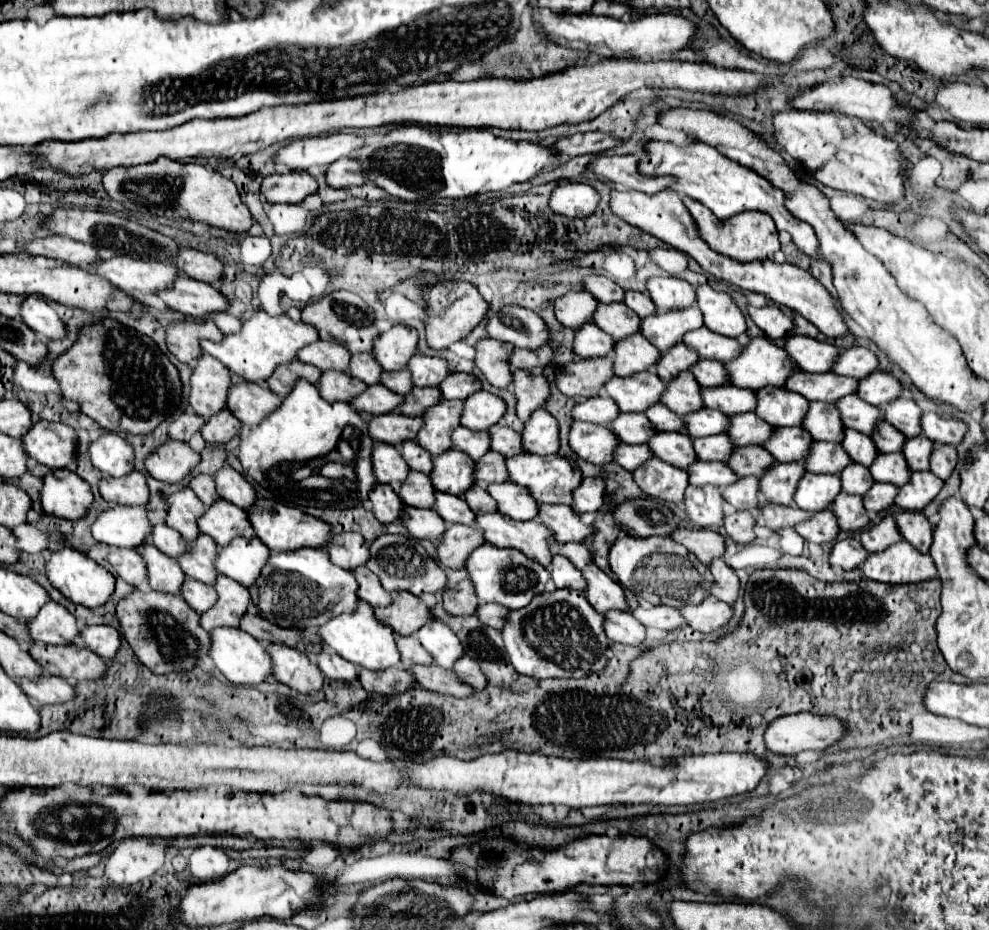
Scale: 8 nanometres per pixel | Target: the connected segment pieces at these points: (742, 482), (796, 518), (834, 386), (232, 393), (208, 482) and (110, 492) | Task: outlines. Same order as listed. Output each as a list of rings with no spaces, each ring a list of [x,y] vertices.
[[[753,476],[739,478],[735,484],[725,486],[723,498],[737,510],[757,510],[761,500],[759,500],[759,480]]]
[[[763,502],[759,508],[757,524],[767,526],[771,530],[779,530],[787,526],[797,526],[799,522],[805,522],[807,518],[811,518],[811,514],[797,506],[775,506],[775,504]]]
[[[795,372],[787,384],[787,390],[799,392],[807,400],[819,400],[819,402],[831,402],[835,404],[839,398],[847,394],[855,394],[859,388],[859,380],[851,376],[837,376],[837,374],[809,374],[809,372]]]
[[[235,380],[229,390],[227,408],[231,410],[231,414],[237,420],[241,420],[245,426],[253,428],[259,422],[263,422],[263,418],[267,418],[267,414],[271,414],[271,410],[277,410],[279,402],[281,402],[281,398],[277,394],[273,394],[267,386]]]
[[[205,474],[195,476],[189,486],[191,486],[191,490],[201,498],[201,502],[203,502],[205,506],[211,506],[211,504],[215,504],[215,502],[219,500],[219,494],[217,494],[217,488],[215,488],[213,476],[205,476]]]
[[[137,470],[121,478],[103,476],[99,490],[101,490],[101,496],[111,504],[147,506],[149,502],[149,488],[147,488],[145,474]]]

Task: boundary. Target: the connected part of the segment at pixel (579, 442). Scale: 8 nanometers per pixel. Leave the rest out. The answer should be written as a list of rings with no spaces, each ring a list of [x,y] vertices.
[[[573,422],[569,434],[571,450],[591,464],[607,464],[613,462],[611,454],[615,454],[615,446],[619,440],[607,426],[589,424],[589,422]]]

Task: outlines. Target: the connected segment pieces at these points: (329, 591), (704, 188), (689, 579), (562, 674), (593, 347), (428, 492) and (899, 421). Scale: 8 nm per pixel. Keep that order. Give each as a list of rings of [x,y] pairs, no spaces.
[[[301,548],[293,552],[271,554],[267,566],[263,568],[257,582],[251,586],[253,606],[261,610],[261,614],[285,628],[309,628],[323,626],[323,622],[339,616],[351,614],[355,610],[357,596],[357,580],[353,572],[343,570],[329,562],[327,550],[321,548]]]
[[[647,140],[645,146],[645,156],[639,158],[639,170],[643,176],[671,176],[675,178],[675,186],[671,186],[675,192],[685,194],[693,200],[699,200],[705,204],[719,220],[731,218],[739,212],[745,210],[759,210],[769,214],[777,230],[785,230],[793,236],[793,242],[809,256],[819,254],[819,242],[813,232],[813,228],[807,222],[801,222],[789,210],[785,208],[785,194],[771,186],[765,178],[755,174],[751,168],[745,168],[723,154],[719,154],[715,148],[701,144],[701,142],[691,142],[687,146],[679,146],[667,140]]]
[[[663,536],[617,538],[609,552],[609,566],[619,584],[641,596],[641,600],[651,604],[667,604],[673,608],[703,602],[713,584],[709,566],[701,564],[699,558],[695,558],[685,546],[679,546],[675,540]]]
[[[555,590],[537,594],[529,606],[523,610],[513,610],[503,626],[503,640],[509,652],[509,658],[519,674],[533,678],[583,678],[591,672],[599,672],[607,664],[605,650],[609,648],[609,640],[603,630],[603,614],[595,612],[595,608],[587,602],[585,592],[577,590]]]
[[[585,324],[575,332],[573,350],[579,358],[607,356],[613,352],[613,348],[615,348],[615,340],[607,332],[599,330],[599,326],[595,324]]]
[[[411,470],[407,480],[397,486],[397,494],[407,506],[415,506],[415,508],[435,506],[435,490],[431,486],[431,478],[427,478],[427,474],[417,470]]]
[[[897,398],[883,408],[885,420],[903,434],[907,434],[909,438],[921,434],[921,426],[919,426],[921,414],[923,414],[921,408],[911,398]]]

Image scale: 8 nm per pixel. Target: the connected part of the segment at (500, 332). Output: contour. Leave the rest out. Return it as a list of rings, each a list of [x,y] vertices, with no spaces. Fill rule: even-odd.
[[[505,306],[499,314],[489,318],[487,330],[489,338],[509,342],[525,350],[537,350],[549,342],[545,322],[533,310],[521,306],[517,306],[517,312],[513,306]]]

